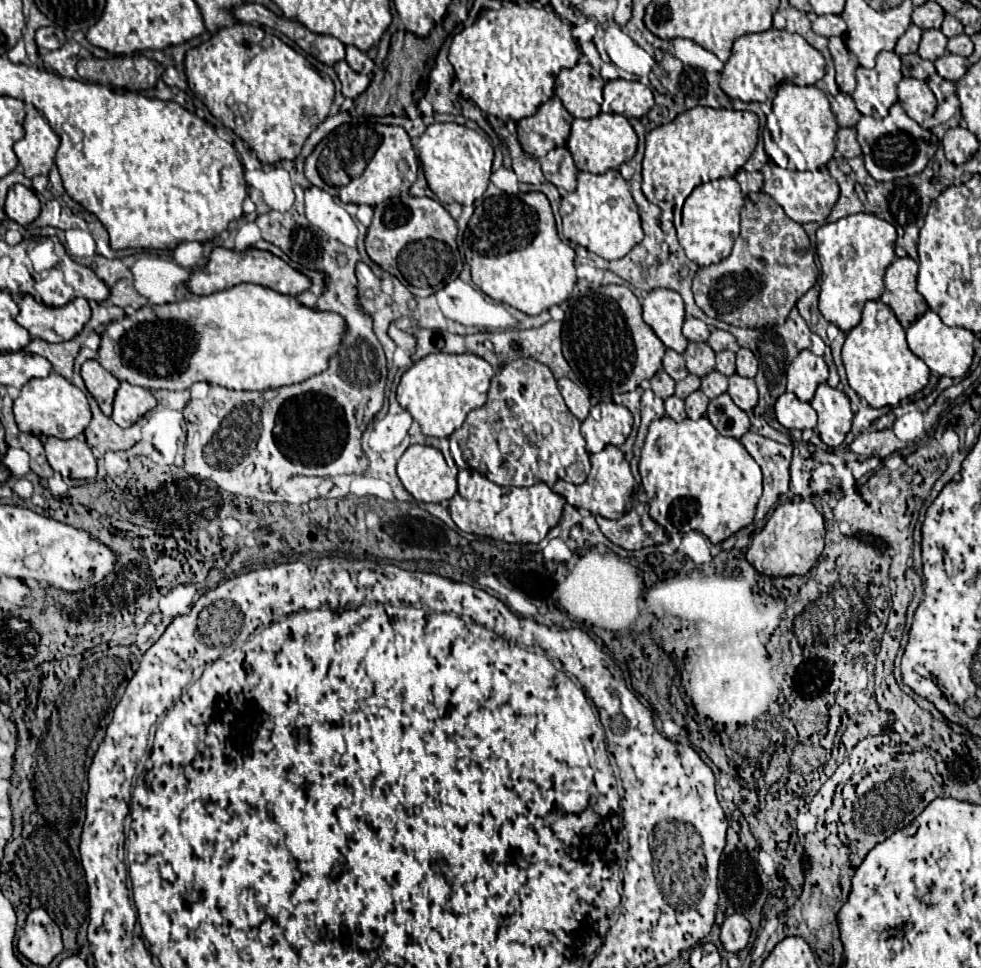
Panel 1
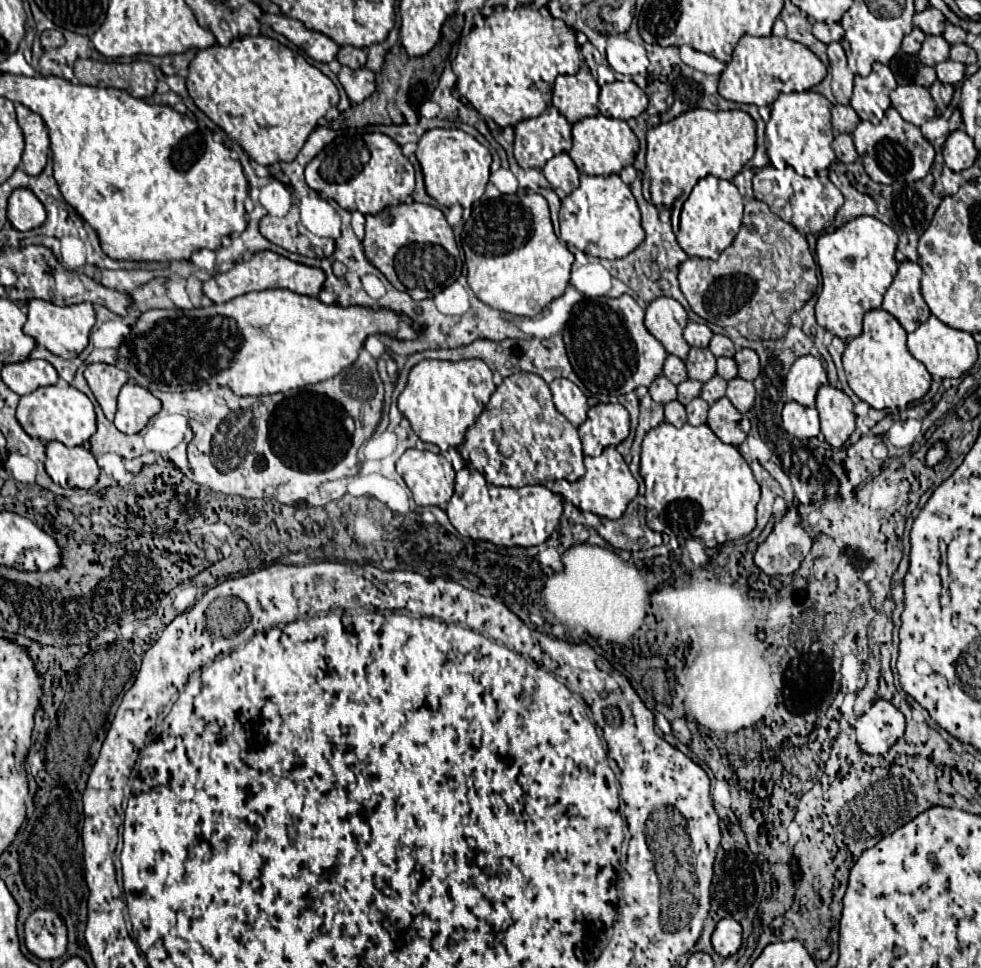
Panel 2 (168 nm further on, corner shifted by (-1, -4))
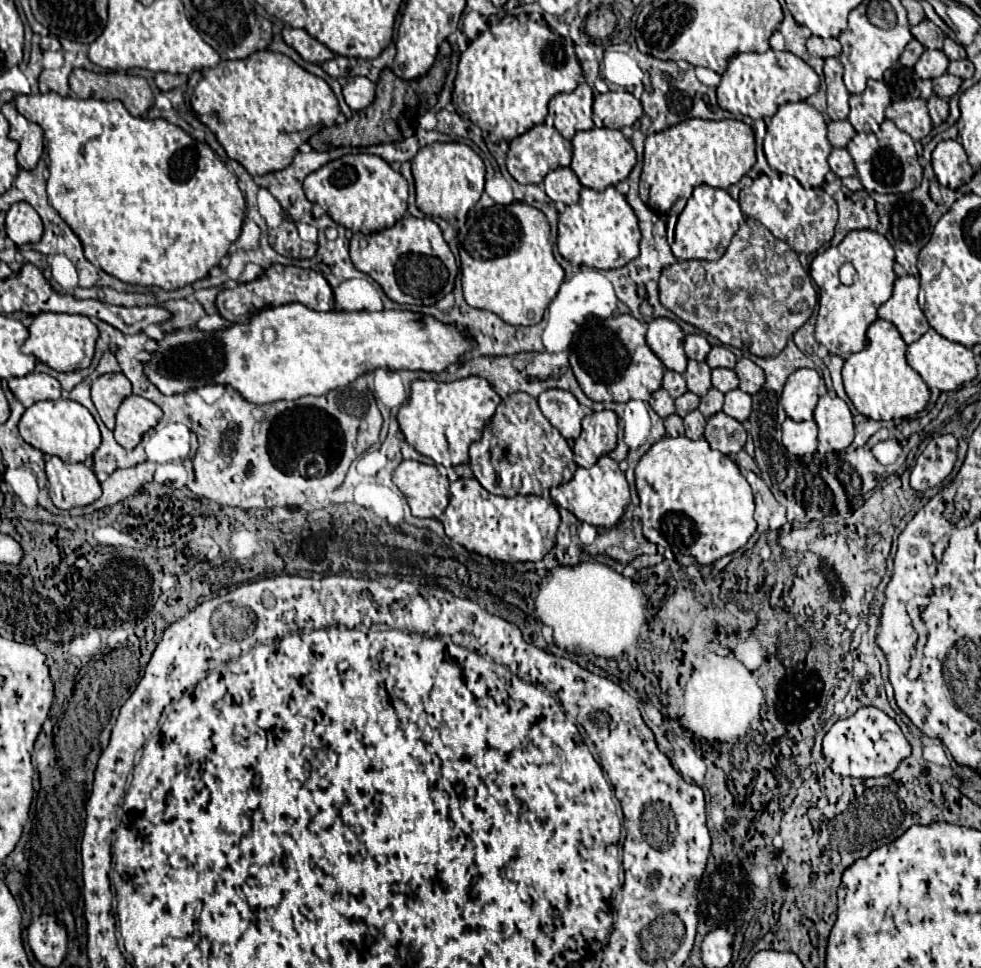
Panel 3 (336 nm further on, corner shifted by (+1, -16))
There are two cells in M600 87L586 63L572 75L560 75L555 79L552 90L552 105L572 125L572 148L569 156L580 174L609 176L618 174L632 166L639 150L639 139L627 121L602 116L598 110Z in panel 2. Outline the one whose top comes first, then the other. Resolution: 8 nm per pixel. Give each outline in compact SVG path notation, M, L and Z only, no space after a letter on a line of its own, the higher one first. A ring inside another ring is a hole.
M583 62L576 74L560 75L555 79L552 90L552 105L567 119L567 122L573 125L578 120L583 120L583 118L600 115L597 108L599 93L600 87L595 76Z
M597 115L578 120L572 125L572 148L569 156L580 174L609 176L632 166L639 150L639 139L627 121Z

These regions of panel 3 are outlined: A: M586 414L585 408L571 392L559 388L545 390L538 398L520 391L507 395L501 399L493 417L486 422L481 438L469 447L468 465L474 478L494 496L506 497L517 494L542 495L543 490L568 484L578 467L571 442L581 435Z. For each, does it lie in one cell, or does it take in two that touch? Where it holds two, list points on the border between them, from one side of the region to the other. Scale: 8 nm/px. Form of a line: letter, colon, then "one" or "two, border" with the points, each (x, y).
A: two, border (537, 398), (538, 407), (544, 417), (570, 442)

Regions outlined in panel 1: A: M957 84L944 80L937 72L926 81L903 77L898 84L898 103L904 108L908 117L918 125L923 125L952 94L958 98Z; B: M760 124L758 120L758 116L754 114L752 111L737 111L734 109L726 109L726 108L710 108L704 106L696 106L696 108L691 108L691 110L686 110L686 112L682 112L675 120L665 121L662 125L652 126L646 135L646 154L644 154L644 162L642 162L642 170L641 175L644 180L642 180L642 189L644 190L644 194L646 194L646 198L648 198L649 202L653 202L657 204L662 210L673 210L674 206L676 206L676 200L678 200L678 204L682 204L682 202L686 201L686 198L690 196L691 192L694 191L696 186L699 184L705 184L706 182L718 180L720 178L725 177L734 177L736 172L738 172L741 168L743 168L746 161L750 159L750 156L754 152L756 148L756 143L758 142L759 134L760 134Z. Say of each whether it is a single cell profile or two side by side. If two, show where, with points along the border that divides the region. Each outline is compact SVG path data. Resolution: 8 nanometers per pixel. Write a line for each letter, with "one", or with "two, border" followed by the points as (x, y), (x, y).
A: two, border (926, 81), (925, 83), (935, 97), (936, 109)
B: one

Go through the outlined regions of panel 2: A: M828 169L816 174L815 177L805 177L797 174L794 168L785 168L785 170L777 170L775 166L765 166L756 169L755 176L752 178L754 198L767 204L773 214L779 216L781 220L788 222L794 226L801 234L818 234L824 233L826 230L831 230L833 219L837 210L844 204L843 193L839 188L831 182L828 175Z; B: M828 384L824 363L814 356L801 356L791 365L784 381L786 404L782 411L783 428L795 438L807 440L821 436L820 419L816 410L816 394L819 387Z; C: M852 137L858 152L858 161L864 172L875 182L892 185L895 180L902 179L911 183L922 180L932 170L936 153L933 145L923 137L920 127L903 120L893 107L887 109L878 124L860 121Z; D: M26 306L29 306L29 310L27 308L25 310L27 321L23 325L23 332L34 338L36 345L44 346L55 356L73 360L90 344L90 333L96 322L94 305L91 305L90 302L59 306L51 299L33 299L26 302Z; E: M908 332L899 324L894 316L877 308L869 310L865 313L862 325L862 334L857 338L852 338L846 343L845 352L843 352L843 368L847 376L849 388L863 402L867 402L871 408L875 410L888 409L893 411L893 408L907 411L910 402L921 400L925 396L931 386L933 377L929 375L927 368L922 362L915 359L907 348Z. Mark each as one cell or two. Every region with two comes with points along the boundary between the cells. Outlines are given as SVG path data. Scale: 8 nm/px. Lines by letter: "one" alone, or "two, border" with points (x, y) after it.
A: one
B: two, border (787, 400), (793, 400), (808, 407), (815, 407)
C: one
D: one
E: one

